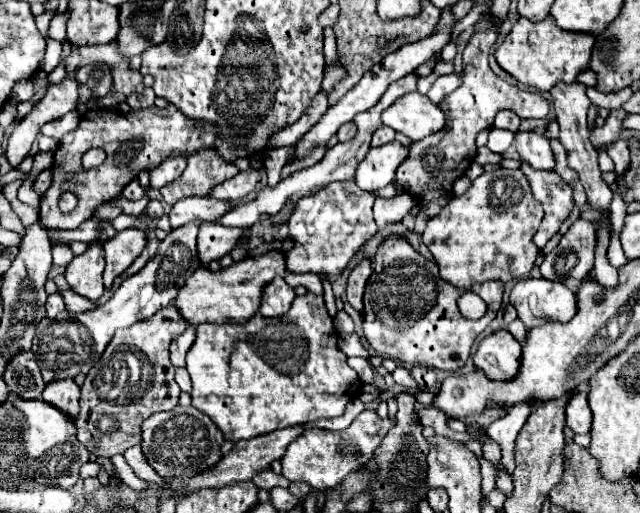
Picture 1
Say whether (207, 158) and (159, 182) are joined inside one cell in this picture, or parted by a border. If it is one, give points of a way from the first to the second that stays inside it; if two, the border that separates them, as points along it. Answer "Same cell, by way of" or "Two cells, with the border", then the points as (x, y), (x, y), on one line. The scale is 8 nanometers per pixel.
Two cells, with the border (160, 190), (164, 188), (164, 185), (169, 185), (182, 175), (187, 165), (187, 156)

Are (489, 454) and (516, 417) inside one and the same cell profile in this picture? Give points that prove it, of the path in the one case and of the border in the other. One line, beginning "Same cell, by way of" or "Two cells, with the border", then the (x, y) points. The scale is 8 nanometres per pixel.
Two cells, with the border (485, 437), (493, 439), (500, 446), (500, 467)

